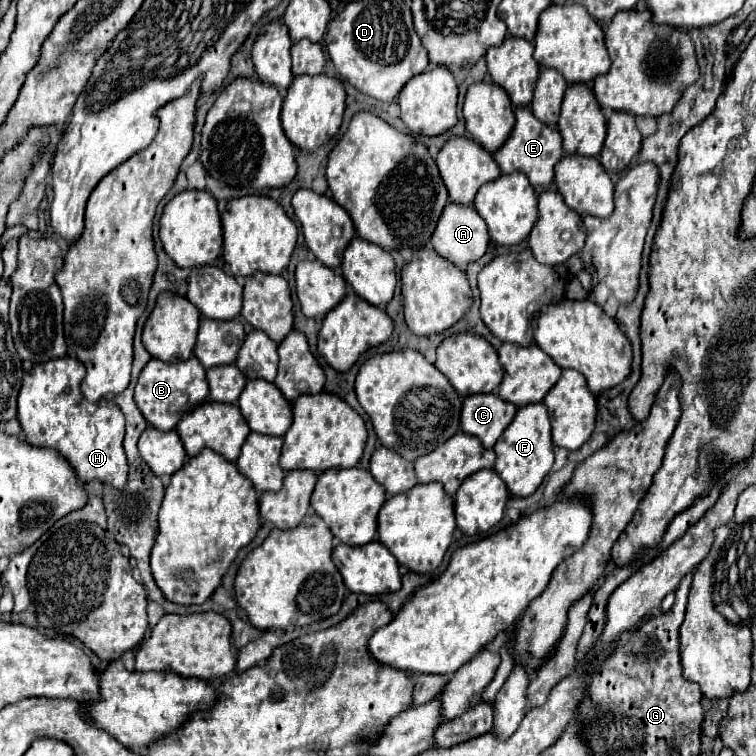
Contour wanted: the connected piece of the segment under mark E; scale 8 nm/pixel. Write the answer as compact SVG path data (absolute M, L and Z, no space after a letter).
M517 107L515 109L517 123L505 141L505 145L493 155L497 163L501 165L501 173L515 173L521 171L529 177L531 185L549 185L553 179L553 167L555 163L563 157L563 139L561 133L555 127L543 125L527 107Z

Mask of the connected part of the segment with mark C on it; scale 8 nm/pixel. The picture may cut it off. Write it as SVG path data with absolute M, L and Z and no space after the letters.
M469 395L463 401L461 427L465 433L479 437L479 441L491 449L501 437L505 427L513 421L517 407L503 401L499 395Z

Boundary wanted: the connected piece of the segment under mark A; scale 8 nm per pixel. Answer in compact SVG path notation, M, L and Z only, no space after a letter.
M449 203L445 207L445 213L441 215L441 221L437 223L437 229L435 229L433 237L431 237L431 245L441 257L451 261L453 265L457 265L457 267L467 265L467 263L477 261L479 257L485 255L485 251L489 247L487 225L471 205L453 205L453 203Z

